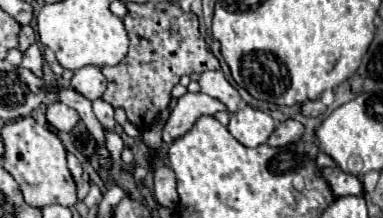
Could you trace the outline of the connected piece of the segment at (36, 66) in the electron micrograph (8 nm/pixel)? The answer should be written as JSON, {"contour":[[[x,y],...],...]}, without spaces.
{"contour":[[[30,45],[28,51],[24,51],[24,57],[22,57],[22,65],[30,71],[34,71],[38,77],[42,77],[42,53],[38,49],[38,45]]]}

